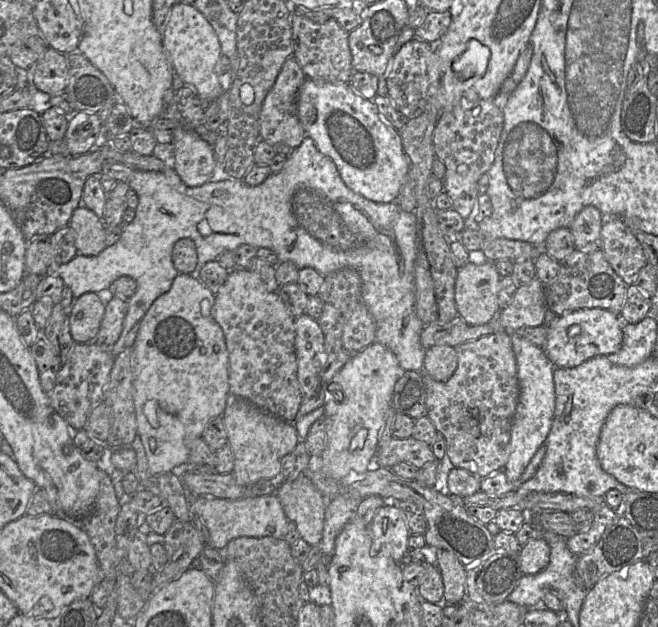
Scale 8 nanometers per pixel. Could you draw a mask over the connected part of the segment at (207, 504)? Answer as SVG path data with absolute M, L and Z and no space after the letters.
M276 494L227 500L214 495L191 495L190 513L196 514L204 521L209 531L209 543L215 549L224 549L227 544L238 537L283 538L286 534L288 518Z

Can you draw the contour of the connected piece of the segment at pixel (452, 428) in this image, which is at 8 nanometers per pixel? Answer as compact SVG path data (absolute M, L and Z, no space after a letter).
M498 331L455 347L457 368L446 382L425 375L426 415L446 440L446 455L456 468L484 478L503 471L510 453L513 417L520 387L511 334Z

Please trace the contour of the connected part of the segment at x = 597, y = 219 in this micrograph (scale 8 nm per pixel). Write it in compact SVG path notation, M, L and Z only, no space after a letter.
M585 206L574 218L570 229L574 237L575 248L583 253L602 249L601 229L603 226L601 211L593 206Z

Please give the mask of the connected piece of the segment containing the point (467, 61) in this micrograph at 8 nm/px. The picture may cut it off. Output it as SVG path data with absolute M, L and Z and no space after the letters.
M478 40L469 41L467 49L452 65L454 73L461 79L483 75L488 67L490 50Z

